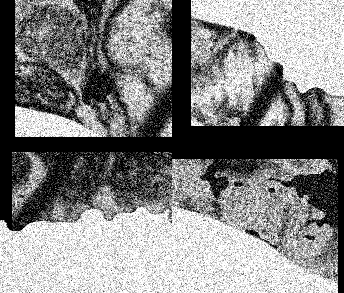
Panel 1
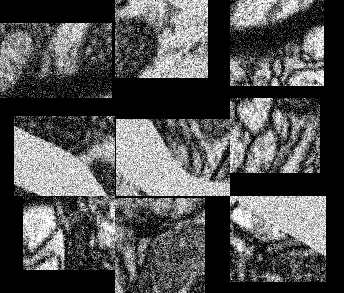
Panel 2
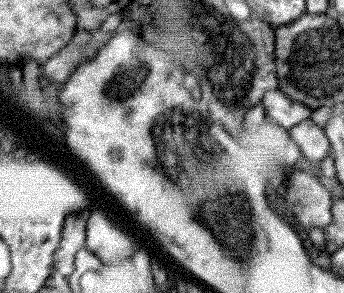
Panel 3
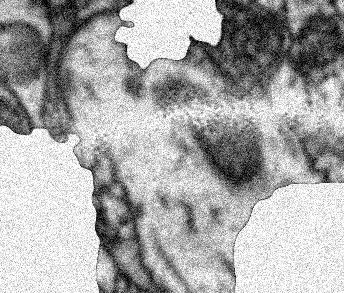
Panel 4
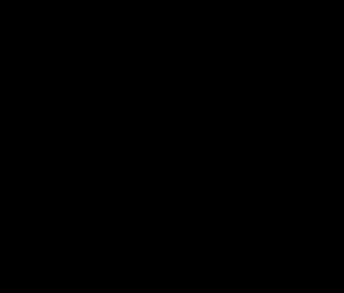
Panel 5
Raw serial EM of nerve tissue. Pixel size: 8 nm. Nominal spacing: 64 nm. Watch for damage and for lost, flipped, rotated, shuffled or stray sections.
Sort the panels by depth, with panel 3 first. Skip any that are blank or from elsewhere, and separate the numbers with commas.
3, 2, 1, 4

